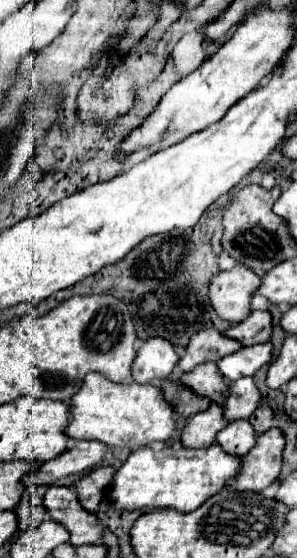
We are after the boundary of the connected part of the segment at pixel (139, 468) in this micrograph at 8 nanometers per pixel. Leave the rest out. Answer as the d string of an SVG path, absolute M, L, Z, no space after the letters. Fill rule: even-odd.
M218 445L206 449L164 447L160 451L142 447L130 453L122 467L114 473L108 501L118 511L174 509L180 513L190 513L198 509L208 497L218 493L224 483L234 477L234 473L238 473L240 465L240 457L230 457Z

